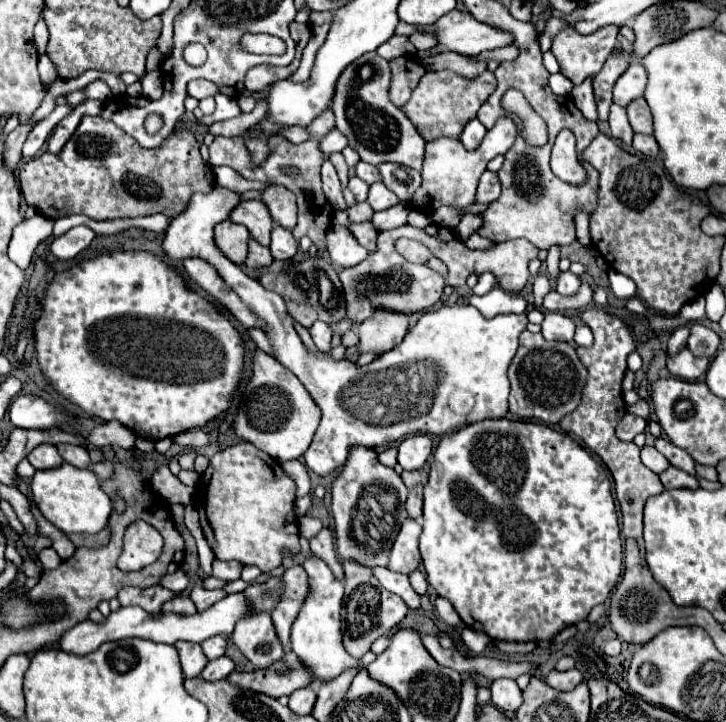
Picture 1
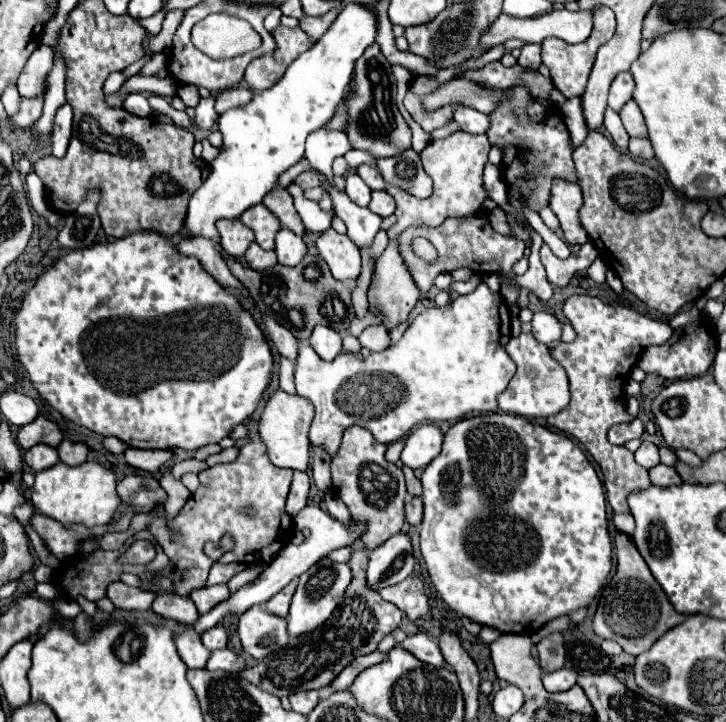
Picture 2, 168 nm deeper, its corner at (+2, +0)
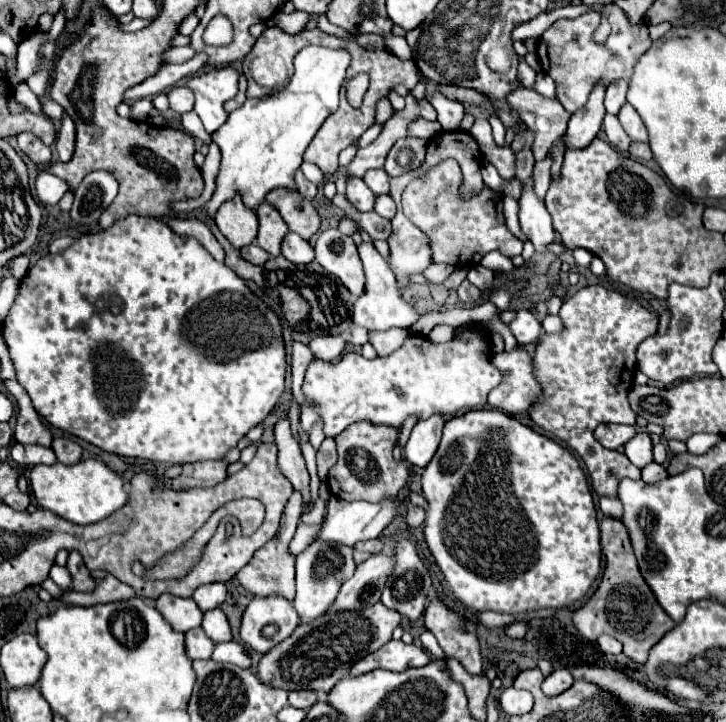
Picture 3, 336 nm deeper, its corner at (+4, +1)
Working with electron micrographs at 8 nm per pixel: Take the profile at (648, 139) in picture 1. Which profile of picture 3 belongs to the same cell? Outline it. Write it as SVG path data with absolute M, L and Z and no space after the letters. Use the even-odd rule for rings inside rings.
M632 142L628 154L632 158L638 158L638 160L652 160L652 150L646 142Z

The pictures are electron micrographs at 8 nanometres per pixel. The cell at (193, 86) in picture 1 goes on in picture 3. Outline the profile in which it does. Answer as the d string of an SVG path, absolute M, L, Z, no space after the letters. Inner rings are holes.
M174 86L168 90L170 108L178 114L190 112L194 108L194 92L188 86Z

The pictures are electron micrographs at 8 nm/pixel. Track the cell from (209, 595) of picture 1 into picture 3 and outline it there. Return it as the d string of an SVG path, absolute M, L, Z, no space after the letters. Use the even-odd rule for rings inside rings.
M214 582L214 584L208 584L208 586L200 586L196 592L194 592L194 602L198 604L198 608L202 612L208 612L208 610L214 610L214 608L220 608L224 598L226 598L226 584L222 582Z

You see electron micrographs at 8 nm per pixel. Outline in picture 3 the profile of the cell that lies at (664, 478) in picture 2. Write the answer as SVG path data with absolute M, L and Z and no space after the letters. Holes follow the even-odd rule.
M650 462L648 466L642 468L642 480L648 482L648 484L654 484L658 480L664 480L668 476L666 468L662 464L656 464L656 462Z

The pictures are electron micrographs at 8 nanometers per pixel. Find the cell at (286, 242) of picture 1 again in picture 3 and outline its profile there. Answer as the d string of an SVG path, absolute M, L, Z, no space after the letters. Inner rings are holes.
M288 232L286 238L282 240L282 256L292 264L308 264L314 260L314 248L298 234Z

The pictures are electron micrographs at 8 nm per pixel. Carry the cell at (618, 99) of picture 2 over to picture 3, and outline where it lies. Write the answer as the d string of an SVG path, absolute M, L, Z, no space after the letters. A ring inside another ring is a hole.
M606 4L602 12L588 10L582 16L574 20L556 20L540 38L538 38L538 58L542 62L542 70L552 76L558 90L558 100L566 108L566 112L576 112L586 104L586 98L592 90L592 86L598 80L606 80L606 112L618 114L622 104L626 102L628 82L634 70L634 64L638 58L652 46L652 40L648 38L648 26L630 26L626 20L626 14L614 6ZM602 18L606 18L612 26L610 36L606 42L594 42L594 32L600 26ZM624 78L624 80L620 80Z

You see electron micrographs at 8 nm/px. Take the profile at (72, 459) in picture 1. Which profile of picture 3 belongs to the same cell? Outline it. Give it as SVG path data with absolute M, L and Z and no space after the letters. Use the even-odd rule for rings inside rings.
M54 438L52 450L56 452L56 458L62 464L76 464L82 458L80 444L70 440L70 438Z

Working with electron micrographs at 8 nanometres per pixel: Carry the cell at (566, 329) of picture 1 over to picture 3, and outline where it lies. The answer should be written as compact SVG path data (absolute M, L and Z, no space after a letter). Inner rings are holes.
M518 310L516 320L510 324L512 334L516 336L518 344L532 344L542 336L542 322L530 310Z

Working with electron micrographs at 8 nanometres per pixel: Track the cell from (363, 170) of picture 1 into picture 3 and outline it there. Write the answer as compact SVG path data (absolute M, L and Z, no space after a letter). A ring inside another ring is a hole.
M368 170L364 174L364 182L374 194L388 194L388 180L390 176L384 170Z

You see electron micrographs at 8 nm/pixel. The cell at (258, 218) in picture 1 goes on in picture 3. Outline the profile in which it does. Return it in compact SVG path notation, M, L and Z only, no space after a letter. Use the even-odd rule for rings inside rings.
M266 200L260 202L260 206L256 208L256 216L258 216L258 222L260 222L258 236L256 236L258 246L264 248L274 258L280 256L280 244L282 244L282 238L286 236L286 232L288 232L286 222L278 214L278 210L272 204L268 204Z

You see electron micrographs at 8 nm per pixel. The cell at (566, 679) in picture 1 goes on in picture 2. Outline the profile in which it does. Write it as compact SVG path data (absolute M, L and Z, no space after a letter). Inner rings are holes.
M558 669L558 671L546 673L542 681L544 681L546 691L560 693L560 691L568 691L570 687L574 687L576 679L578 679L576 671L572 671L572 669Z

